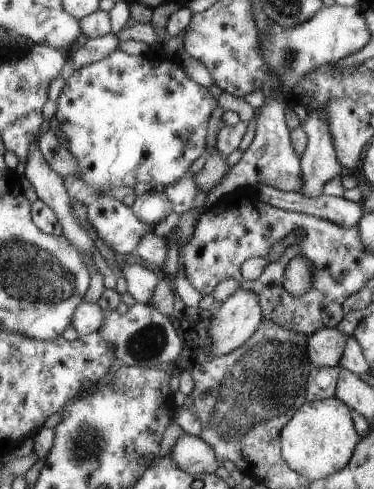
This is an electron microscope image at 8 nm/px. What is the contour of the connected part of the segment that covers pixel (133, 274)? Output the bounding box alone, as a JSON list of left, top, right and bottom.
[120,263,160,304]

